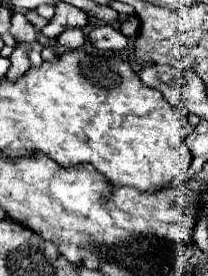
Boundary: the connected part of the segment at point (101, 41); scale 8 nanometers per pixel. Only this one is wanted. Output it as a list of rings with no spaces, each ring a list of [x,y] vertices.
[[[95,25],[89,31],[89,41],[97,49],[111,49],[111,51],[123,51],[127,47],[127,37],[119,33],[113,25]]]

